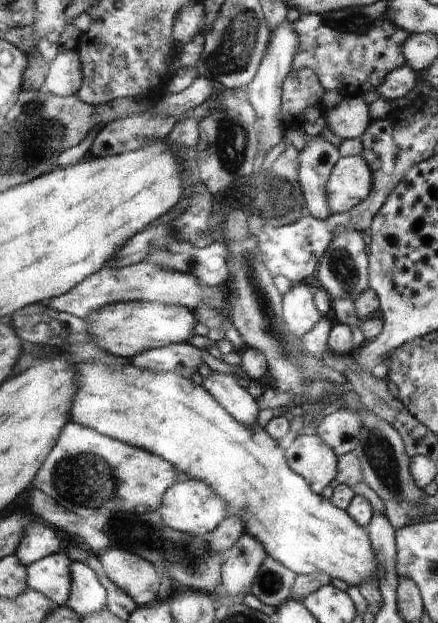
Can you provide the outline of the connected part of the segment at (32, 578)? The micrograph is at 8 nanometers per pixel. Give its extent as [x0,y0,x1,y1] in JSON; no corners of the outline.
[28,550,74,606]

